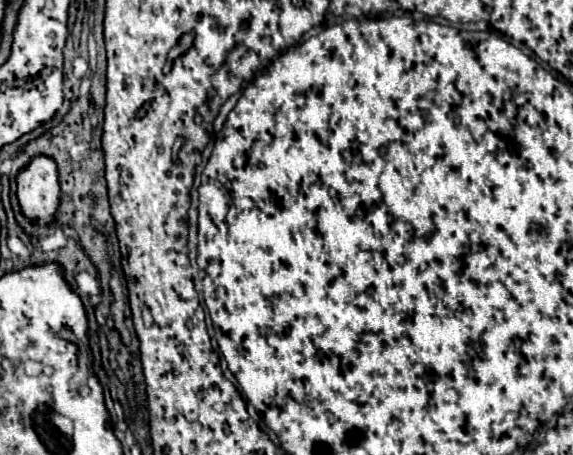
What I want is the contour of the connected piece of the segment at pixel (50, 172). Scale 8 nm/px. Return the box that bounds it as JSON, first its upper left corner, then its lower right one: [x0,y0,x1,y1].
[18,156,58,224]

